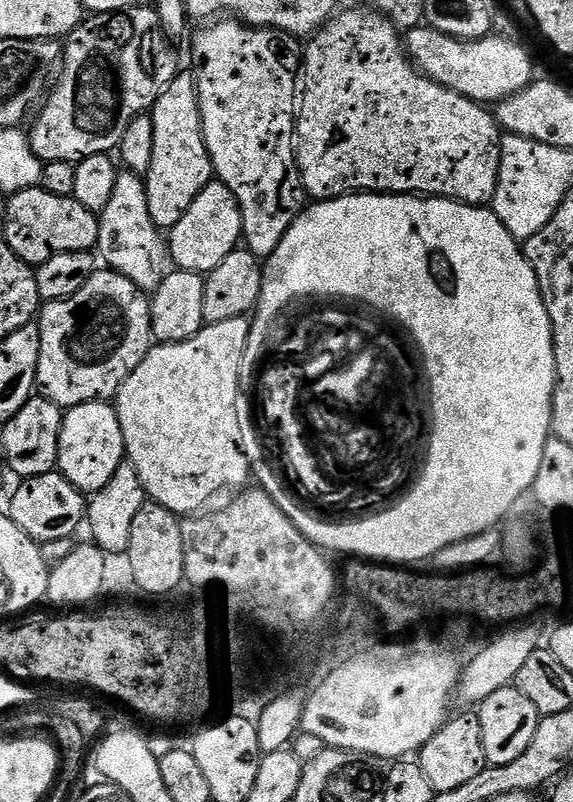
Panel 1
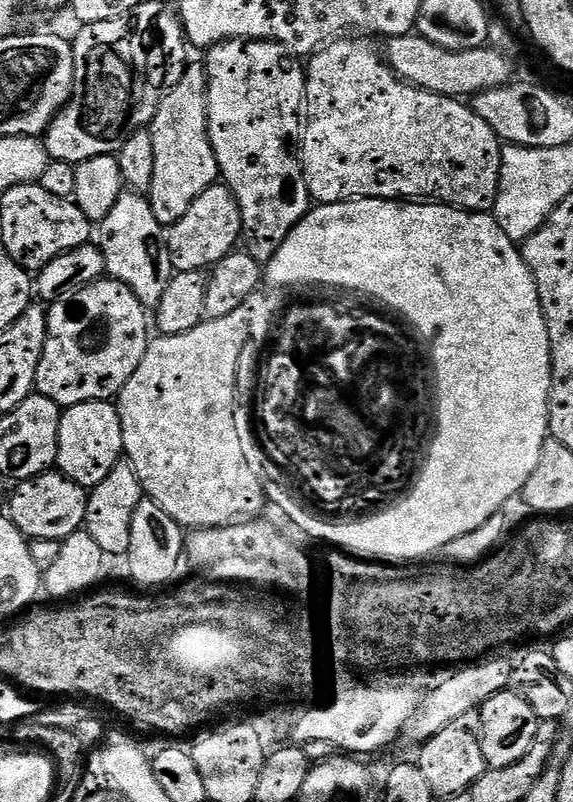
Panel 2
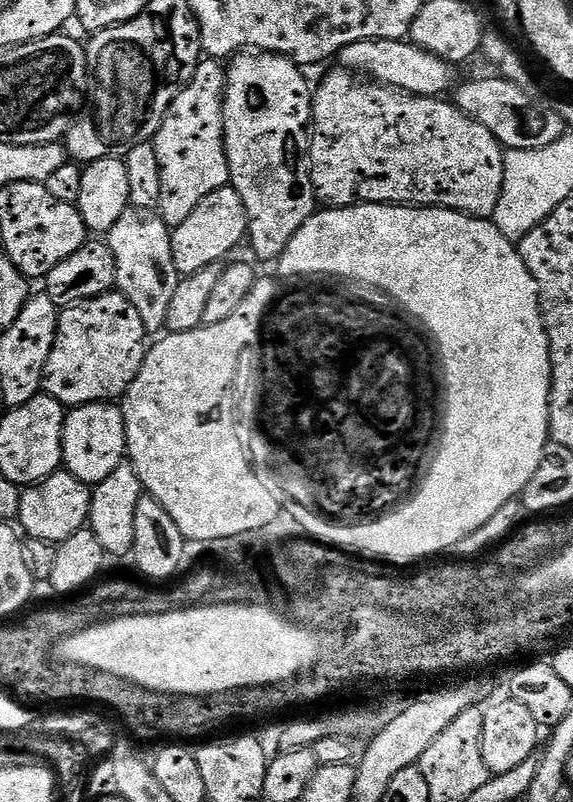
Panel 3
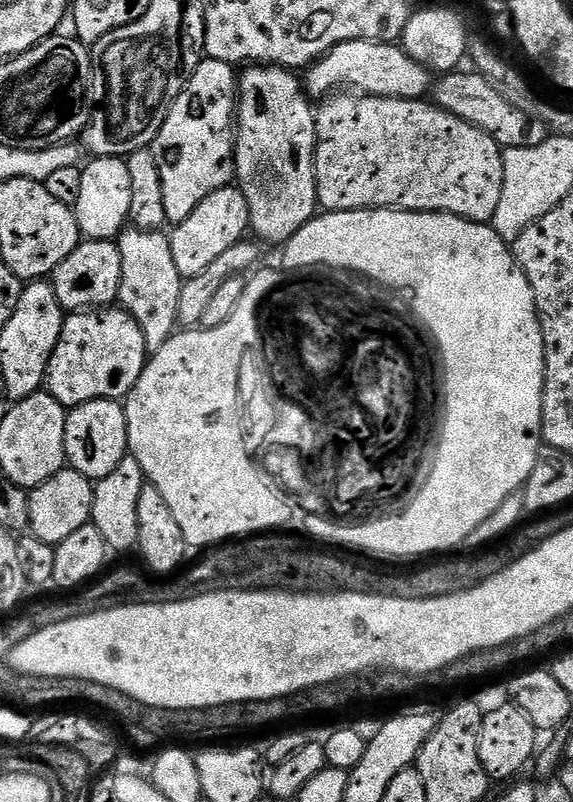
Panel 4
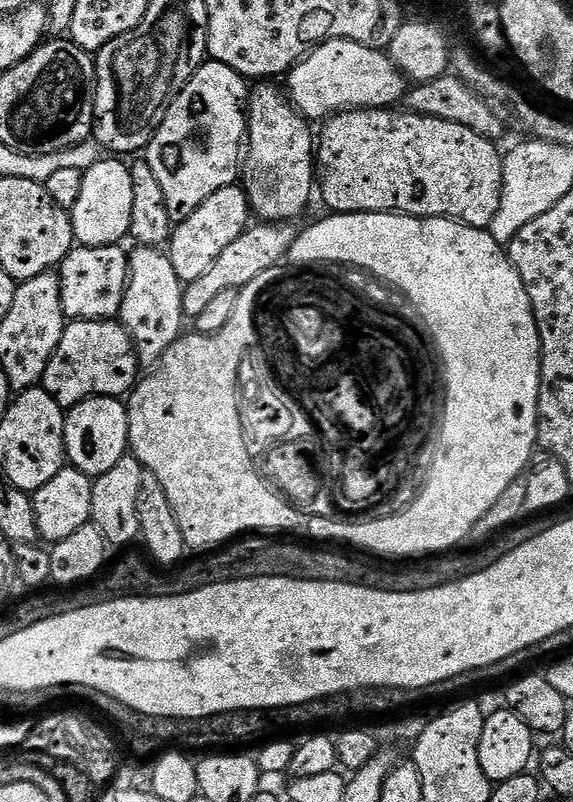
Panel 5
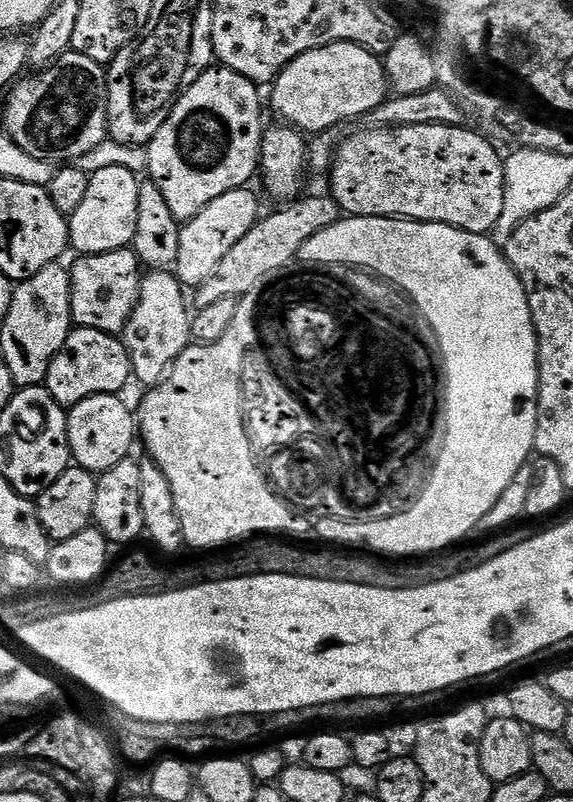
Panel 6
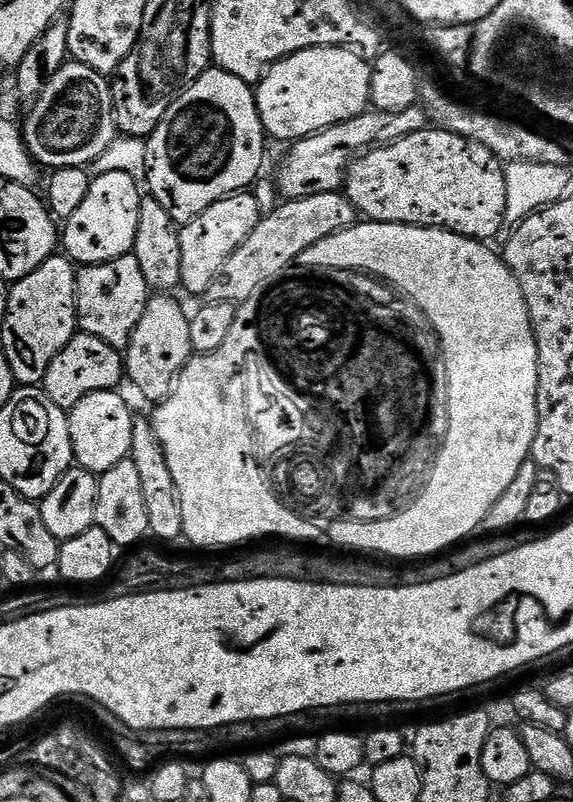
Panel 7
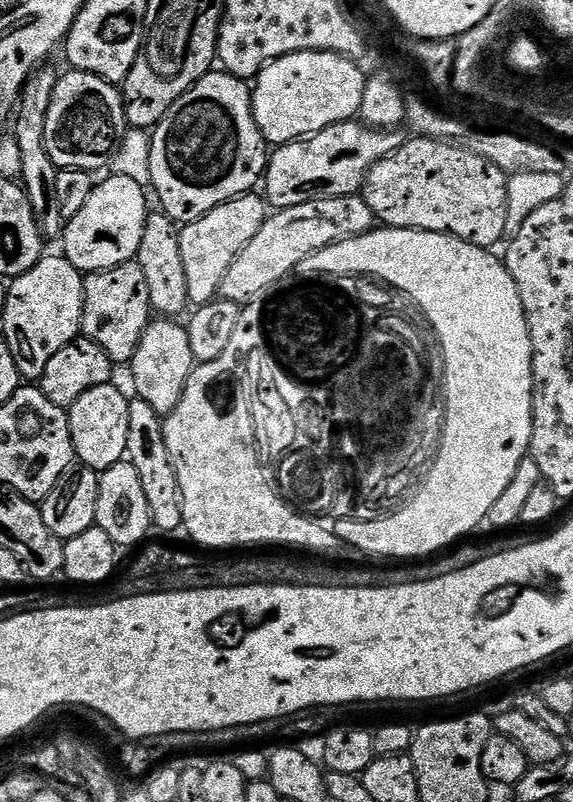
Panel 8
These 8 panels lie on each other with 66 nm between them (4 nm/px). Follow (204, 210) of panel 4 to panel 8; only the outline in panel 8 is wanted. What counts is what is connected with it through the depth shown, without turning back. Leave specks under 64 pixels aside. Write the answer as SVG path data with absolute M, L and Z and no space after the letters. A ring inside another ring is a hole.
M263 195L239 196L180 228L182 246L182 266L186 269L186 290L189 305L208 304L220 295L222 278L230 270L230 262L242 254L246 242L251 242L254 234L262 230L264 221L270 215L270 205Z

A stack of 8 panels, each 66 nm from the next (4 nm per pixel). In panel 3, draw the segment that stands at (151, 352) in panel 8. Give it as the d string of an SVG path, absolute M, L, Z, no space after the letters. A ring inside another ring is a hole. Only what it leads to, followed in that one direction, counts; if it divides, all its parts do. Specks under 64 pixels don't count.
M129 210L114 222L106 234L106 243L114 254L116 263L116 288L138 310L145 333L160 334L168 323L170 298L182 279L174 266L172 232L159 215L148 210Z

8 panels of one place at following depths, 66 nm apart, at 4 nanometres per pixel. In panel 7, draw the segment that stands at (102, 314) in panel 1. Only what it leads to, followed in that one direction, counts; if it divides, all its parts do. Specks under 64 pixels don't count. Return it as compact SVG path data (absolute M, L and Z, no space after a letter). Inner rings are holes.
M80 332L61 350L58 358L50 362L50 370L46 370L42 387L50 402L54 402L59 408L71 410L75 404L82 402L82 398L86 398L86 394L119 389L120 380L122 384L125 376L121 349L102 342L102 338Z

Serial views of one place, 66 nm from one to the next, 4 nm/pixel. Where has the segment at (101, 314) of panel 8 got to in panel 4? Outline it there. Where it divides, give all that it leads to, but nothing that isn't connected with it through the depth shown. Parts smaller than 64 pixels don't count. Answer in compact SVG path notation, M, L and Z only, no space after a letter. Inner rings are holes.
M81 239L69 256L52 272L50 283L65 313L99 310L115 305L122 286L122 254L116 240Z

